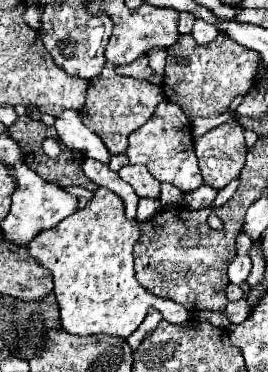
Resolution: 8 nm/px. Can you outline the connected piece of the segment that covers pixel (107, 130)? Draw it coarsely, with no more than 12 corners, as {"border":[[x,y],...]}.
{"border":[[119,76],[89,82],[81,118],[111,154],[163,100],[161,86]]}

